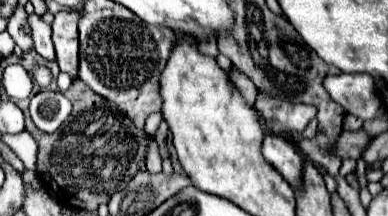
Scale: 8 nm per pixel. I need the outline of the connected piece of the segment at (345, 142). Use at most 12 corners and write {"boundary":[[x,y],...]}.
{"boundary":[[364,129],[344,131],[334,153],[360,159],[372,137]]}

